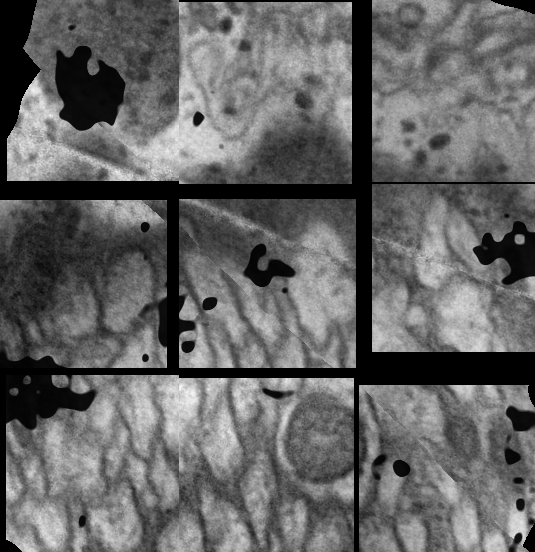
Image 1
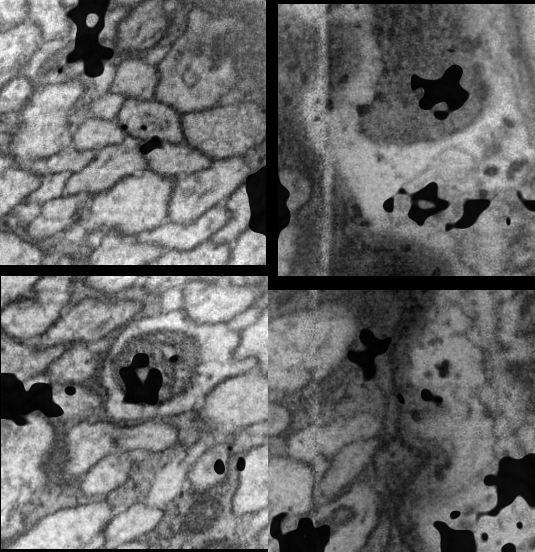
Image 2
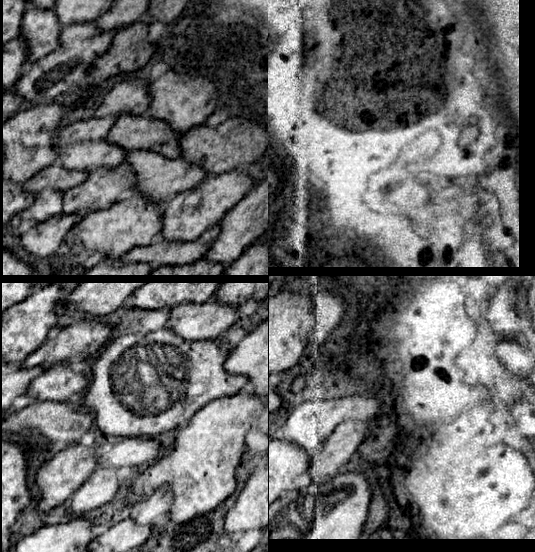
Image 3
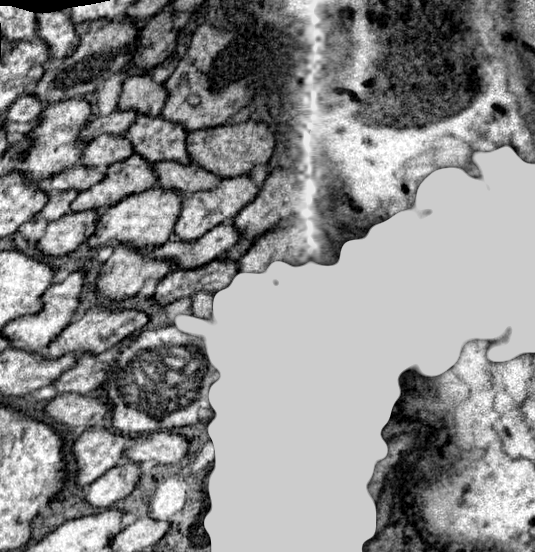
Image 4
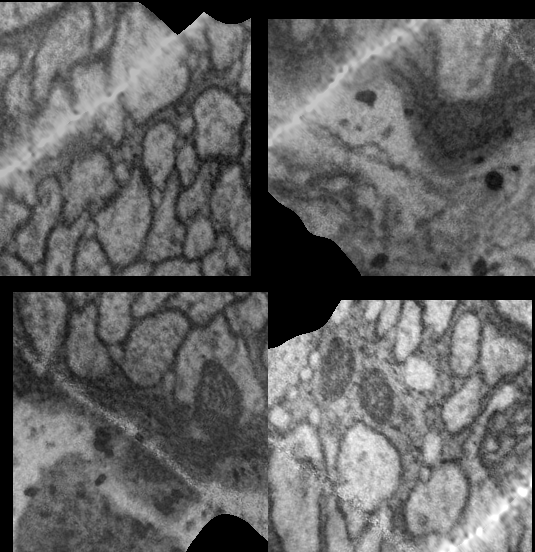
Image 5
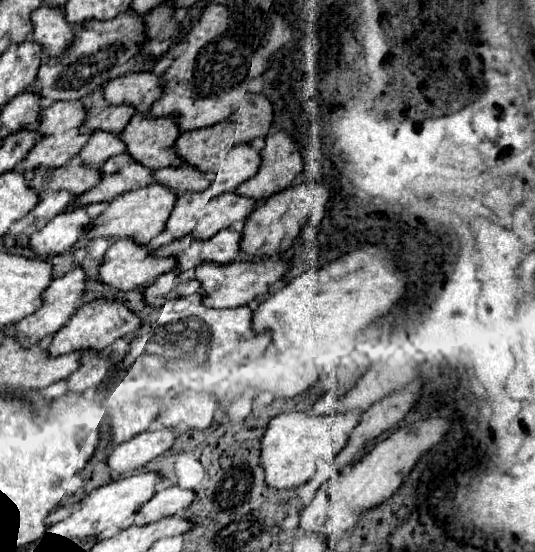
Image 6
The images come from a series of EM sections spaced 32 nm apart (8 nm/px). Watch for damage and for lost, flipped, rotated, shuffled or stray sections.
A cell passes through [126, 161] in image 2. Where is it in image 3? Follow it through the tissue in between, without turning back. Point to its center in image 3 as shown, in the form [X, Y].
[103, 188]

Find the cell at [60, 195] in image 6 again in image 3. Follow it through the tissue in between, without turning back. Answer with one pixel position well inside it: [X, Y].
[47, 205]

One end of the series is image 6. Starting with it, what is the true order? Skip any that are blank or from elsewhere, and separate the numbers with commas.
6, 5, 4, 2, 1, 3

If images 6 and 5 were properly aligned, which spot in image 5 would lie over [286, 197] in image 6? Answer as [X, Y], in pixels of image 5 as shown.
[58, 343]

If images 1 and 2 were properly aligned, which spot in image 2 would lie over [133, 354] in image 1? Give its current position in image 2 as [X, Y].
[169, 159]

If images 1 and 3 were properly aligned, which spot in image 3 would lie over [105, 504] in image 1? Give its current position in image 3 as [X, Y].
[9, 184]

